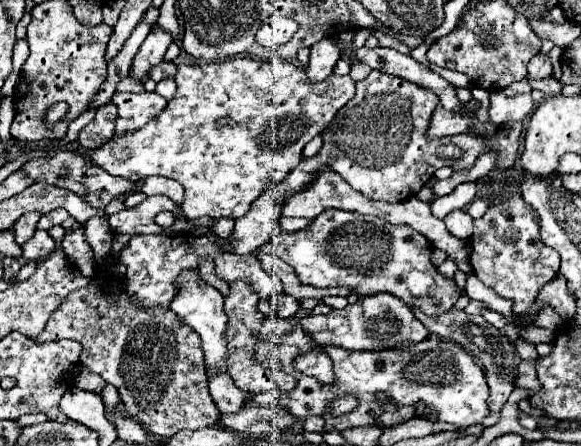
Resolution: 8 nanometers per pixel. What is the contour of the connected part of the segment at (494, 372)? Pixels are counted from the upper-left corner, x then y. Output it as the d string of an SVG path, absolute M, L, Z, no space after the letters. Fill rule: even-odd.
M410 306L414 316L426 326L426 330L430 334L436 334L444 340L452 340L456 342L458 346L462 346L468 354L472 354L478 362L482 362L482 368L484 368L484 374L486 374L486 380L488 380L488 388L490 388L490 398L488 398L488 406L492 412L500 412L502 406L506 404L508 396L512 394L514 386L512 386L512 380L510 380L510 374L516 370L516 364L518 364L518 358L516 358L516 348L514 344L502 334L502 330L490 326L482 316L470 316L466 314L464 310L448 310L444 314L438 314L438 316L426 316L422 314L416 306Z

